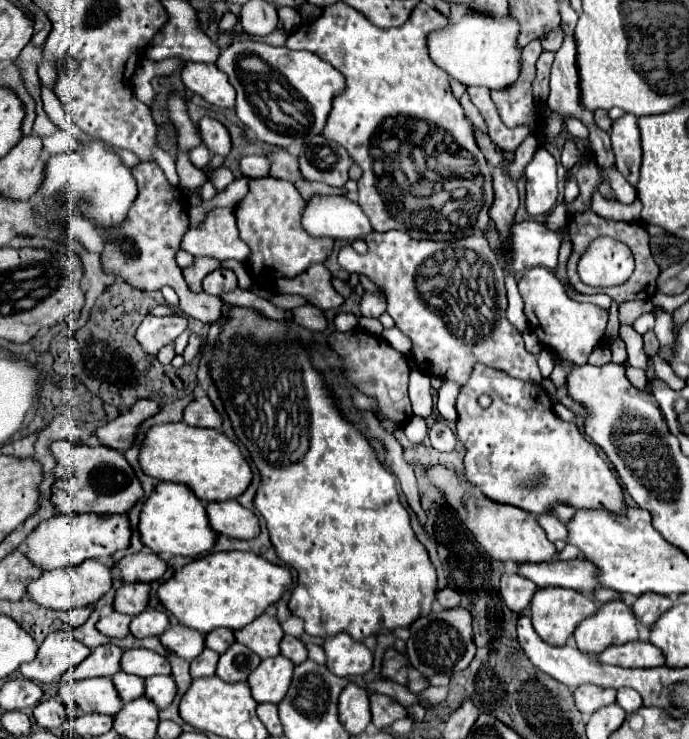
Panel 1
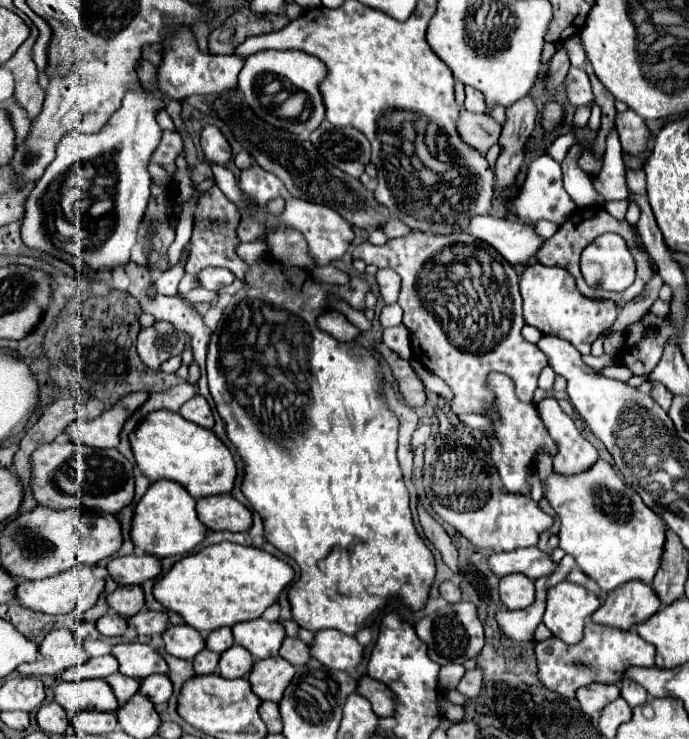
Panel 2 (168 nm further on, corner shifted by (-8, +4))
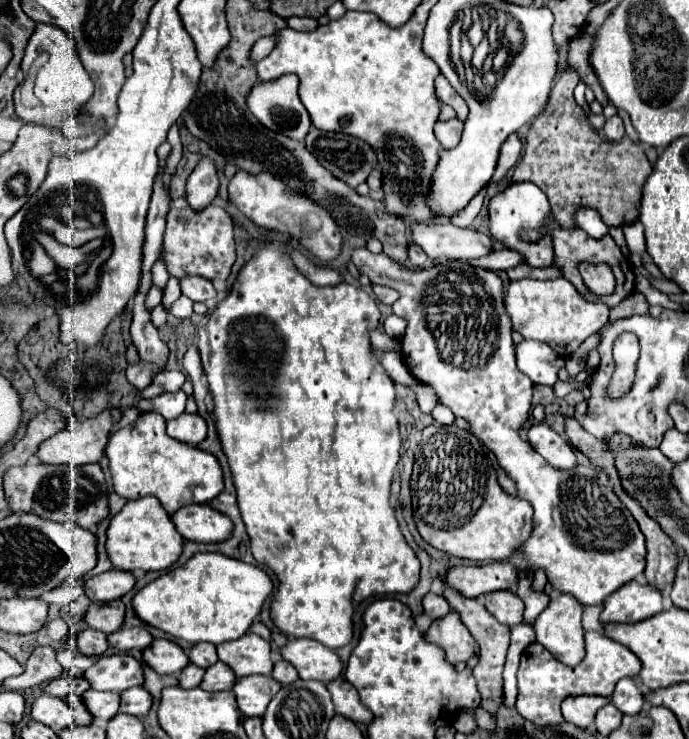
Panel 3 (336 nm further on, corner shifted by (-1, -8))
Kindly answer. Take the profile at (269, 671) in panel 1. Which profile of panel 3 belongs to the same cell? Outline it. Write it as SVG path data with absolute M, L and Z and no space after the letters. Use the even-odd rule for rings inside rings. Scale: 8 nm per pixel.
M244 676L236 680L232 690L244 716L262 716L262 712L266 712L266 704L270 704L280 688L282 684L272 676Z

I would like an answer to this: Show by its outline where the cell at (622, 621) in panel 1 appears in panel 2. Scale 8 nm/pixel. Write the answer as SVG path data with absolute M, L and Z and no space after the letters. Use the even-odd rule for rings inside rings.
M631 580L629 584L623 584L621 588L609 592L605 602L591 618L597 624L631 630L633 626L653 616L659 606L659 596L649 584L641 584L641 580Z

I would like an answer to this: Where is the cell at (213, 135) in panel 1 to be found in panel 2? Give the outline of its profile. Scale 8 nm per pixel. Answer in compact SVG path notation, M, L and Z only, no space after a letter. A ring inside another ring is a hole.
M205 126L201 132L201 148L205 154L205 160L211 164L227 166L231 160L231 146L225 140L225 136L215 126Z

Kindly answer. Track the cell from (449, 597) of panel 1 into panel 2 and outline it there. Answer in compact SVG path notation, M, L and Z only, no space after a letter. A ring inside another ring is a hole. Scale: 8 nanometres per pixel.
M445 582L439 586L439 592L441 596L447 600L447 602L459 602L461 600L461 590L457 588L457 584L453 582Z

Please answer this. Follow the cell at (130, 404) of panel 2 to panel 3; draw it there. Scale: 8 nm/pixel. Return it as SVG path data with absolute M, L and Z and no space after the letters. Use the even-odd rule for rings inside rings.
M108 408L104 412L100 412L96 418L88 418L84 422L70 422L64 430L60 430L58 434L54 434L52 438L44 440L44 444L40 444L38 448L38 456L44 464L68 464L68 466L82 466L82 464L90 464L90 462L98 462L102 458L102 452L108 444L108 436L110 436L110 428L122 418L122 410L120 408Z

